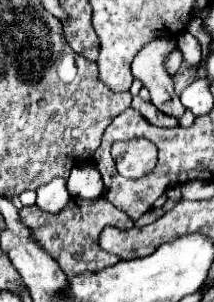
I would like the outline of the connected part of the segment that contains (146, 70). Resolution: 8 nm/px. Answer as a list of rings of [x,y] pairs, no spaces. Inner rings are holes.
[[[170,38],[152,40],[136,56],[136,62],[132,62],[132,74],[134,74],[134,78],[138,78],[148,88],[148,92],[152,96],[152,104],[160,112],[164,112],[168,116],[174,116],[174,118],[180,118],[186,112],[186,108],[182,106],[180,96],[176,96],[174,82],[164,68],[166,54],[174,46],[176,44]]]

